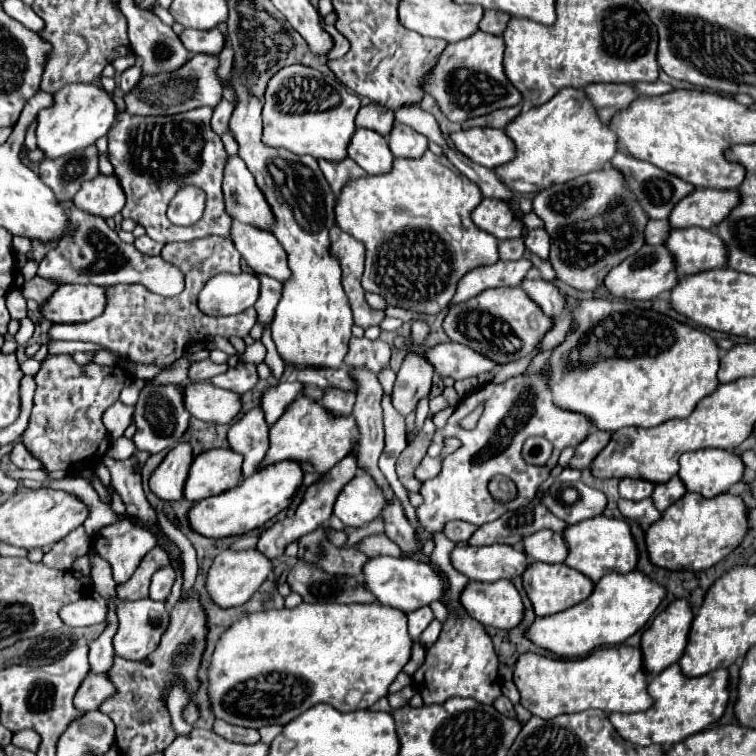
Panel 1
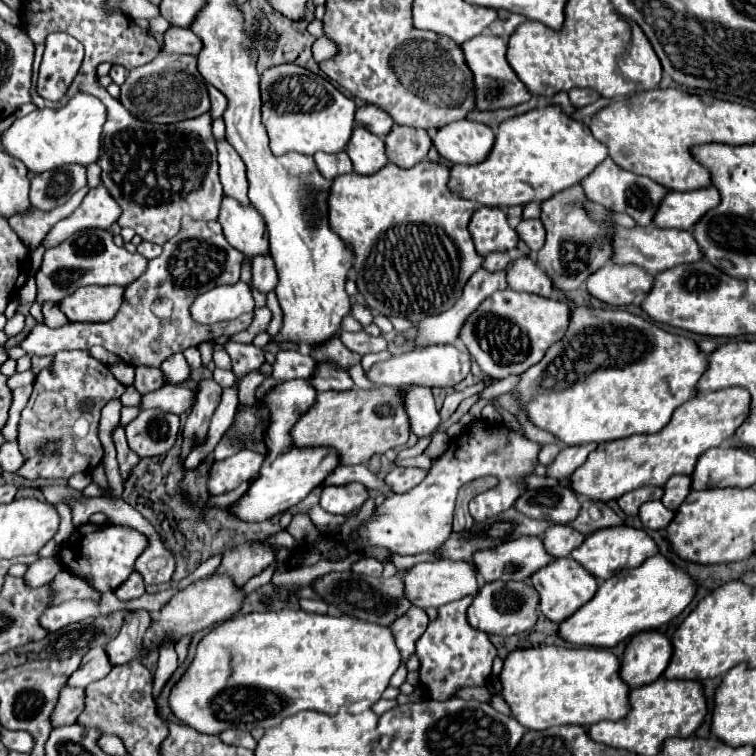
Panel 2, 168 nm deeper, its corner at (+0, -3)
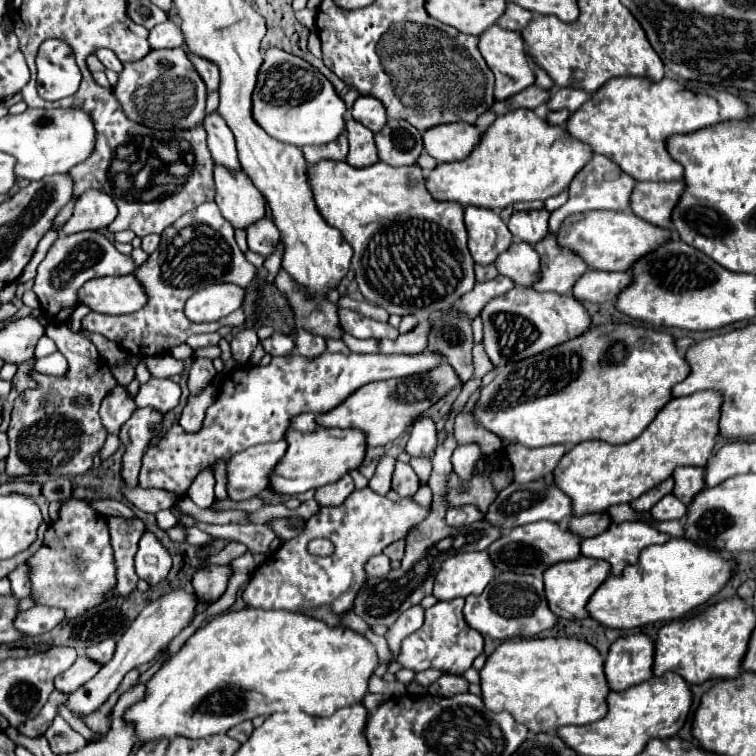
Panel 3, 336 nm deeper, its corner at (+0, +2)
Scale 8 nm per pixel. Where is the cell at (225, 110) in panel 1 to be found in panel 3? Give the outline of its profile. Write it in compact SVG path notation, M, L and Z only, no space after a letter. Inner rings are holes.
M187 51L187 55L189 55L189 59L193 61L195 69L199 71L201 79L205 81L205 85L207 85L207 93L217 91L217 89L219 89L219 69L217 69L211 61L199 61L199 57L193 57L189 51Z

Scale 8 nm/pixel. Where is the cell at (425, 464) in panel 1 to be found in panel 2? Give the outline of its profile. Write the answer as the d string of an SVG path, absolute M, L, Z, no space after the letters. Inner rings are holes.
M393 468L385 476L385 484L389 486L391 492L403 494L403 492L415 488L425 476L427 476L427 472L421 468Z

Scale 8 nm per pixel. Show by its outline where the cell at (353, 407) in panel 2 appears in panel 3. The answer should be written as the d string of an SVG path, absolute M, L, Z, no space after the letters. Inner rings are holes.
M441 365L433 373L421 373L403 379L387 379L379 383L367 383L351 393L343 403L333 407L327 413L317 415L317 425L333 429L361 429L365 433L367 447L379 447L395 441L405 433L407 427L415 421L417 415L425 413L435 401L439 401L451 387L461 385L459 377L453 373L453 367Z

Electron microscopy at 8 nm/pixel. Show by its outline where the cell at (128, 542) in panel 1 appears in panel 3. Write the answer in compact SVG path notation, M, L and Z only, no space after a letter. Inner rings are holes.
M69 499L61 507L59 519L49 525L43 547L29 559L29 565L33 595L41 605L65 609L67 619L99 605L105 591L117 581L117 565L105 517L93 511L87 501Z

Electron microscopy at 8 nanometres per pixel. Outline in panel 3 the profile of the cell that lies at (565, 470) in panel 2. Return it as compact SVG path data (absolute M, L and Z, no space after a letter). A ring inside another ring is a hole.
M513 445L507 451L507 459L515 473L515 483L527 483L539 477L553 473L559 465L561 457L567 453L565 445L549 445L549 447L523 447Z

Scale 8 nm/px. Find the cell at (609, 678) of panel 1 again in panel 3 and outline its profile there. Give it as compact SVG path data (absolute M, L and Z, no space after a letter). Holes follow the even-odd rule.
M541 637L541 639L521 639L503 641L493 655L489 655L485 667L481 669L481 689L487 709L509 711L515 721L521 721L531 733L549 733L561 725L585 725L599 721L607 713L609 685L603 673L601 653L587 641L573 637Z

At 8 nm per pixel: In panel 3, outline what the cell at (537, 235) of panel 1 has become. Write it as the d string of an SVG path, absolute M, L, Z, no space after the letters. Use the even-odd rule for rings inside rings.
M547 209L513 213L513 217L509 219L509 231L513 233L515 241L525 241L529 245L535 245L549 233L547 229L549 215L551 213Z

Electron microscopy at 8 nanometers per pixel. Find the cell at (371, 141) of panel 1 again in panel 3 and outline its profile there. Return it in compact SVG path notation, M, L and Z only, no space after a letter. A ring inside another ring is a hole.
M347 115L347 137L349 137L349 155L347 163L351 167L369 167L379 161L379 151L373 139L373 133L355 121L351 115Z

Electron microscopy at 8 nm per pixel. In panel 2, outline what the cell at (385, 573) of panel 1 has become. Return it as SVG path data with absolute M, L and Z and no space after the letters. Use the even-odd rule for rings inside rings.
M453 560L423 562L409 568L409 572L405 574L405 596L411 600L411 604L419 608L429 608L429 606L439 608L463 596L475 596L477 592L479 592L479 580L477 580L477 570L471 562L453 562Z

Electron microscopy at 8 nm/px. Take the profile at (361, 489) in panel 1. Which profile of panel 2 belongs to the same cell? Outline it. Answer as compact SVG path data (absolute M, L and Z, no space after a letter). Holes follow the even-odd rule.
M351 482L347 486L323 486L319 506L331 514L349 514L363 506L369 492L363 484Z

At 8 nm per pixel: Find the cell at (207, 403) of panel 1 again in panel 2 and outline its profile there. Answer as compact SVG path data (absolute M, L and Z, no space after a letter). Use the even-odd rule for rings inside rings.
M167 384L155 392L149 392L141 398L141 410L149 408L159 408L171 414L183 414L189 412L195 402L195 392L185 388L185 386L175 386Z

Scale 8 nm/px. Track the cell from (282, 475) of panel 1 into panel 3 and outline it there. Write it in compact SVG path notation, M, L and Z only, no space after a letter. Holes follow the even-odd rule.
M313 413L295 415L291 419L291 425L289 425L287 433L285 433L285 441L287 441L287 451L269 475L269 487L277 495L299 495L299 493L305 493L309 489L317 489L325 483L337 481L347 471L357 469L361 465L363 457L365 457L365 435L361 431L357 431L357 429L321 429L321 427L315 425L315 415Z

